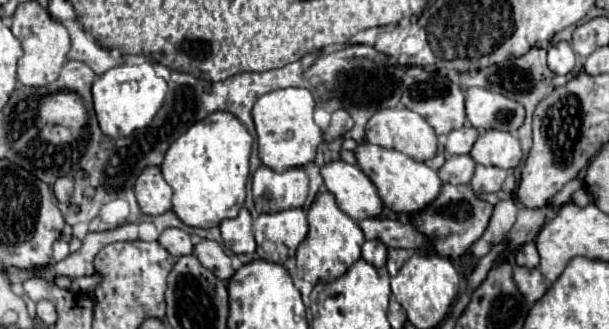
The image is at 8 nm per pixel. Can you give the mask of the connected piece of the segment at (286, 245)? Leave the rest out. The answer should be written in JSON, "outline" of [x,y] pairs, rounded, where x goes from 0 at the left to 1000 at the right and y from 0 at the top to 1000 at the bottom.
{"outline":[[[473,635],[460,647],[430,647],[417,672],[417,708],[424,775],[450,799],[466,799],[473,781],[483,781],[486,751],[506,708],[502,641]]]}

